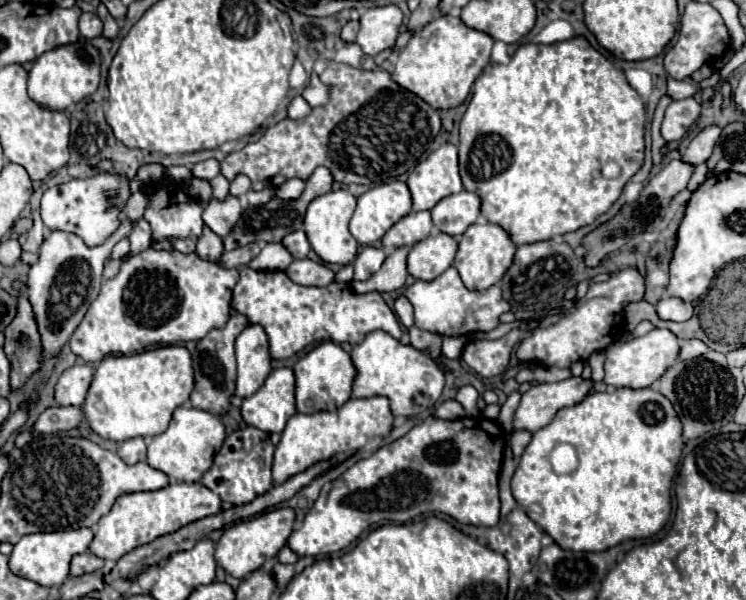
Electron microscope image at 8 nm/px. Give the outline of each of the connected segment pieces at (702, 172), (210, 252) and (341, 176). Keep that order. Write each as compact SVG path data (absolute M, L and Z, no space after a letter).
M703 163L703 165L701 165L701 167L697 167L697 169L695 169L695 173L691 175L691 181L689 181L687 189L689 189L689 191L695 191L695 189L705 181L705 179L707 179L707 165Z
M209 227L203 229L201 237L197 239L197 249L195 253L201 255L201 259L209 259L209 261L217 261L221 257L221 237L215 235Z
M329 61L319 79L331 85L329 103L311 109L307 117L295 123L291 119L279 121L259 141L229 153L221 163L221 173L229 181L245 173L253 189L261 191L265 187L279 187L293 177L307 181L315 167L323 165L339 183L375 185L397 179L429 153L441 129L439 113L415 93L399 87L387 71L363 71Z

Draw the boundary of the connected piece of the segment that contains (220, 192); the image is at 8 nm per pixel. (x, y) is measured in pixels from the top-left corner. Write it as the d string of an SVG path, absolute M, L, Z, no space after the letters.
M217 175L211 179L211 187L213 187L213 197L221 199L229 193L229 181L223 175Z

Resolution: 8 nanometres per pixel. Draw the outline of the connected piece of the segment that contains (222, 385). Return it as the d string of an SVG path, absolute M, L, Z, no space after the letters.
M233 313L223 329L213 329L207 337L203 337L193 351L193 369L195 369L195 389L191 393L191 405L209 413L223 413L229 407L229 399L235 391L235 339L247 327L247 319L239 313Z

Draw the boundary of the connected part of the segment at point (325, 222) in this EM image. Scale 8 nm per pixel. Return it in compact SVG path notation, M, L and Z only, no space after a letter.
M337 189L337 191L329 191L325 195L319 195L317 199L313 199L307 207L307 215L305 215L305 233L307 239L313 247L313 251L325 261L325 263L333 263L333 265L349 265L355 257L357 257L357 241L353 239L353 235L349 233L349 219L355 211L355 203L357 199L347 191L347 189Z

